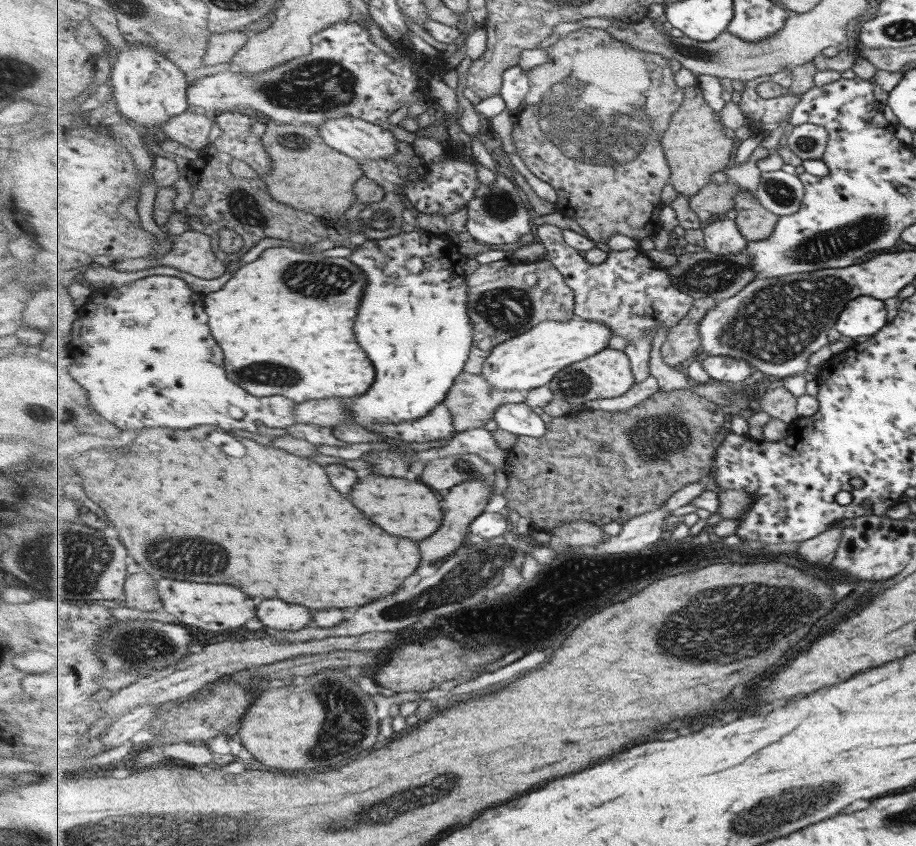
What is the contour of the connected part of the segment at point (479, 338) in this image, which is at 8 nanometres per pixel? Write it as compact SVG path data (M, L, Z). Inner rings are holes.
M548 259L527 263L510 261L482 264L469 276L470 315L475 325L473 348L464 369L481 374L485 360L498 344L525 334L545 321L569 321L576 318L575 294L563 273Z

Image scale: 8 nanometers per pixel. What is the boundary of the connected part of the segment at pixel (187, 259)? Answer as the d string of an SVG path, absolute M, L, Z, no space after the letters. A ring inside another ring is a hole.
M194 230L174 239L174 247L161 262L204 279L219 278L226 271L226 264L211 251L209 236Z

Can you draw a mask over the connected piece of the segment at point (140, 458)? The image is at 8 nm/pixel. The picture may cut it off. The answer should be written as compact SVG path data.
M151 427L137 434L133 456L131 448L119 456L90 448L85 453L79 452L74 460L79 482L72 490L83 491L90 502L105 512L117 526L118 536L125 542L131 559L147 573L171 580L239 584L251 596L281 598L307 604L315 610L329 610L361 606L389 596L417 570L421 562L419 544L389 536L373 524L351 500L331 486L329 474L321 464L251 438L241 438L247 446L247 456L233 458L223 448L202 440L208 435L203 430L190 428L183 432L181 440L175 440L173 436L181 430Z

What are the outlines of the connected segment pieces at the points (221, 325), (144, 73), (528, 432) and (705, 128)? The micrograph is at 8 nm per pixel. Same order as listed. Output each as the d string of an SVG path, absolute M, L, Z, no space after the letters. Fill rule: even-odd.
M285 247L265 249L251 264L243 266L219 292L207 296L211 332L215 332L215 340L223 344L223 352L227 356L227 372L235 376L236 384L243 384L243 388L253 396L287 396L297 404L329 398L353 399L357 394L366 395L375 382L376 368L363 348L355 342L353 326L367 283L369 280L365 272L355 266L349 257L325 257L321 253L304 253ZM327 264L343 264L343 284L353 286L329 286Z
M136 44L120 49L116 59L117 62L111 65L110 74L114 88L113 101L122 116L142 126L145 132L148 131L158 138L162 136L159 128L162 128L163 123L190 110L187 98L189 78L166 54L154 46Z
M526 402L503 404L497 408L492 419L498 428L511 432L517 437L541 437L547 433L547 424Z
M698 84L685 88L685 101L683 105L675 111L671 117L671 124L665 135L663 135L663 146L666 158L670 164L672 175L670 183L677 193L686 195L688 198L698 194L703 188L707 187L710 183L711 176L715 172L721 172L723 169L729 168L727 164L733 158L733 148L735 148L735 140L731 136L727 136L725 132L725 125L722 122L720 114L713 111L711 105L707 102L703 89Z

